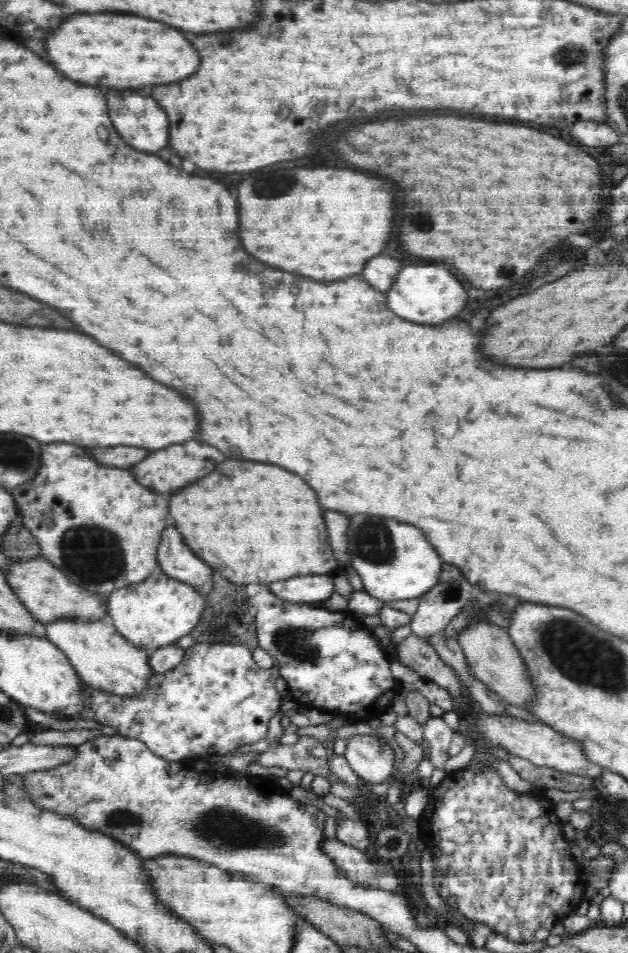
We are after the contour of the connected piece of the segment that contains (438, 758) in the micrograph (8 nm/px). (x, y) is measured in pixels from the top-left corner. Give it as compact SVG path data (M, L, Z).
M442 717L428 718L423 725L424 739L430 743L430 760L436 768L443 768L451 758L449 749L455 736L454 730L444 722Z

